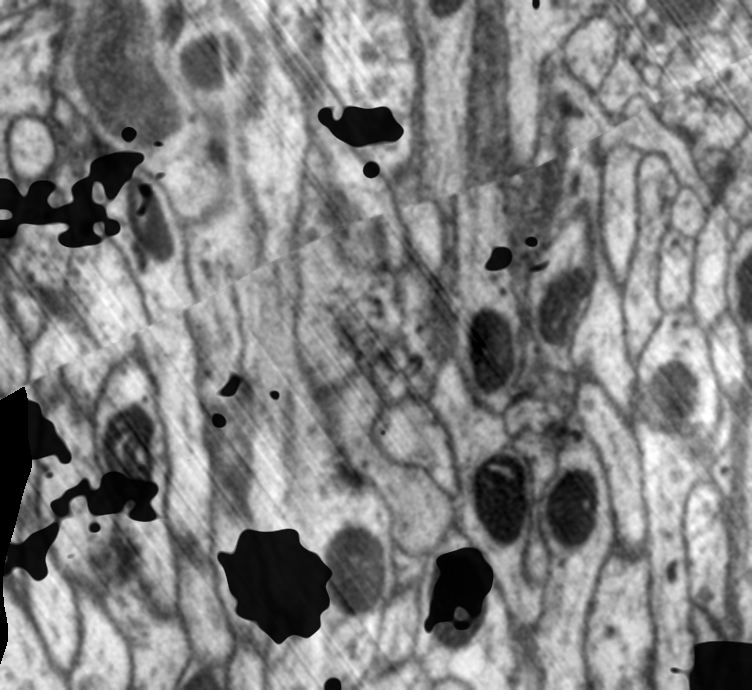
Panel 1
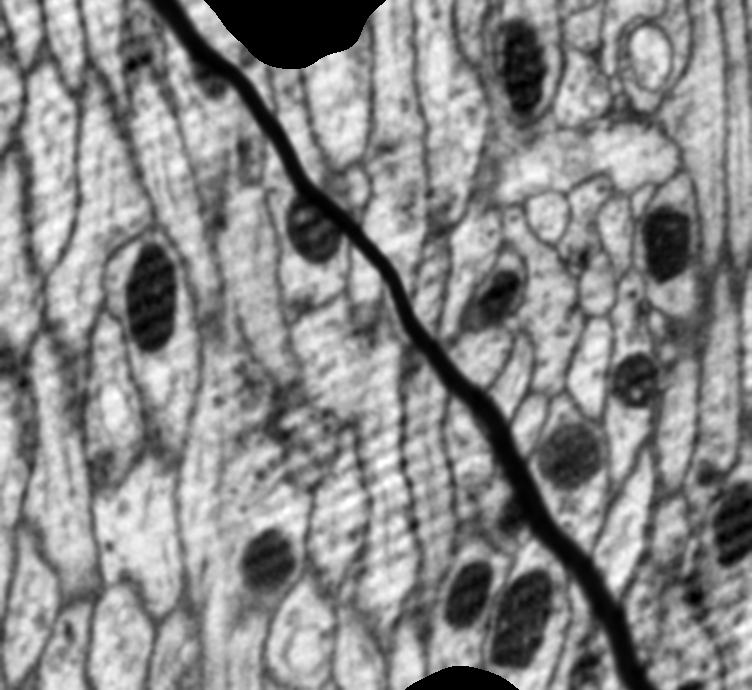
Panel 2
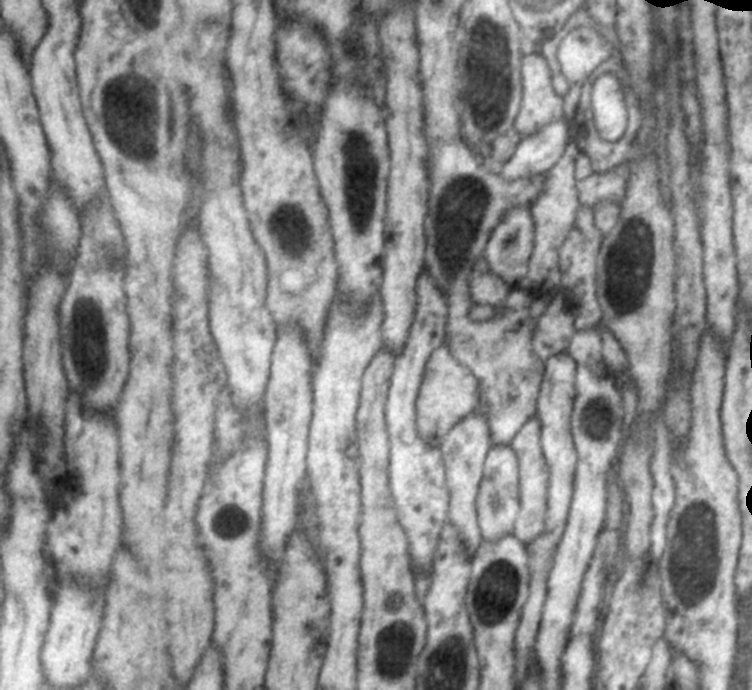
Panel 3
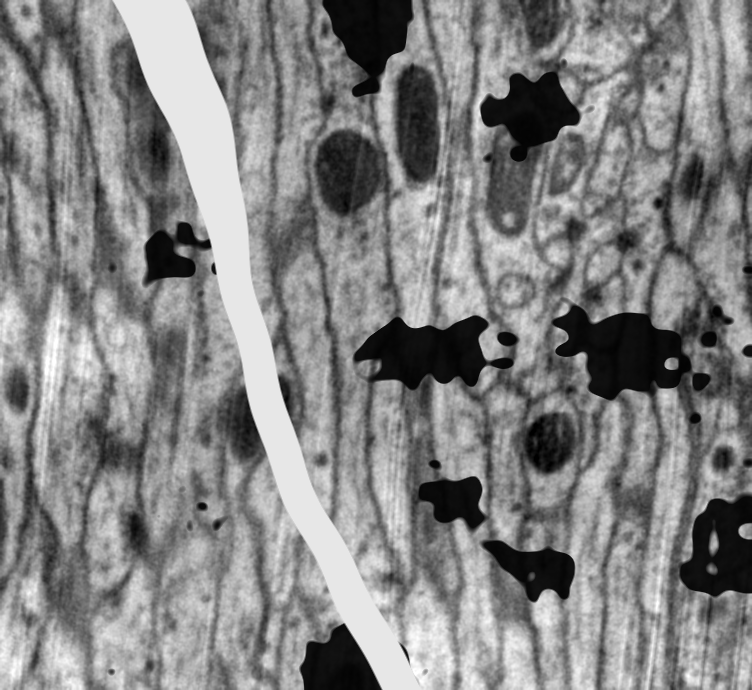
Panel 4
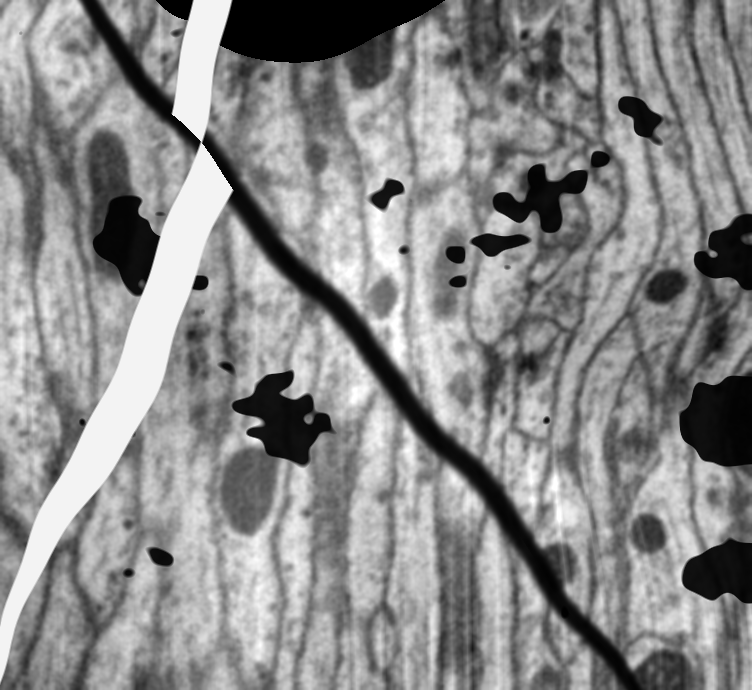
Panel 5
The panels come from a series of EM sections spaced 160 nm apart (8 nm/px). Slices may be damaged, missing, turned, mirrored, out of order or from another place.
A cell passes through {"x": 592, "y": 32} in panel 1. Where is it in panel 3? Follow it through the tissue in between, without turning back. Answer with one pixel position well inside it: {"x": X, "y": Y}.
{"x": 539, "y": 153}

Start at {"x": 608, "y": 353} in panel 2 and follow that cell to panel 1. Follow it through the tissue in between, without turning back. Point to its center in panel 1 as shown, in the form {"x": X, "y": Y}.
{"x": 678, "y": 258}

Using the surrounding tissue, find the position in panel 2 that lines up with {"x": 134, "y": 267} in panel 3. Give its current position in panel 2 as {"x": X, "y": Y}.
{"x": 205, "y": 211}

